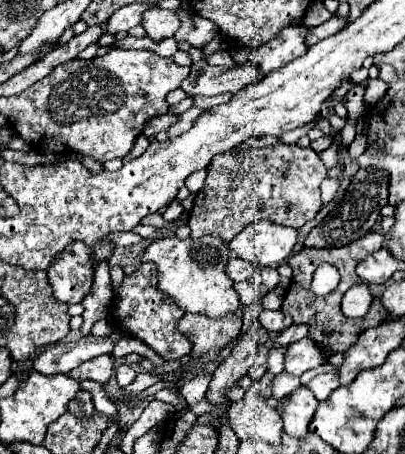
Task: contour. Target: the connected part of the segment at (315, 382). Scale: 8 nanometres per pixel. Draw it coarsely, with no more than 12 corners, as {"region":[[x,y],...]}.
{"region":[[320,373],[308,383],[318,401],[340,387],[338,373]]}

